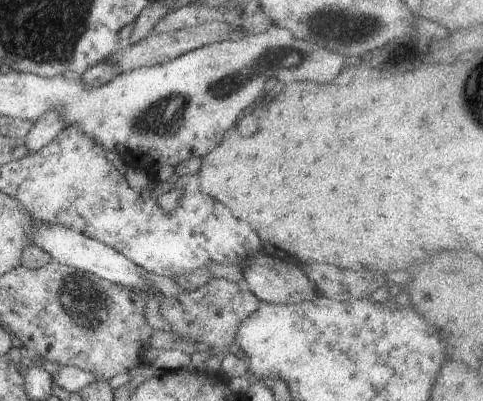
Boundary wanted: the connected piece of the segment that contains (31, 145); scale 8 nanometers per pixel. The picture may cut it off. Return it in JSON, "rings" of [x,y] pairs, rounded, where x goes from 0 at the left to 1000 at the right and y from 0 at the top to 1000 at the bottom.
{"rings":[[[120,279],[87,284],[56,337],[50,339],[50,354],[54,354],[60,384],[83,379],[83,372],[104,359],[120,329],[128,329],[135,317],[137,309],[133,309],[133,299],[124,294]]]}

